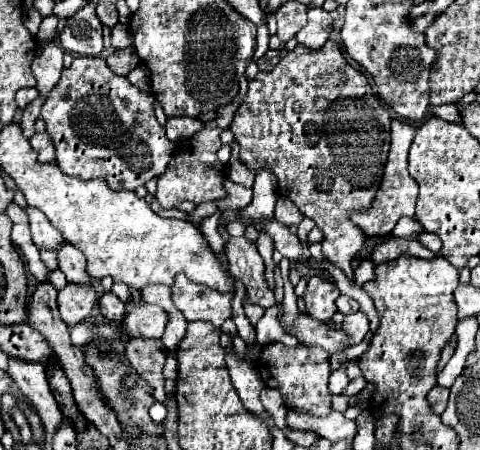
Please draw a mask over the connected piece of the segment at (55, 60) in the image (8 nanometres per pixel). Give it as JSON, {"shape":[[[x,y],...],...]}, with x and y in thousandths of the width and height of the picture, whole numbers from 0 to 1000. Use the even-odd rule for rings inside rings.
{"shape":[[[110,93],[94,98],[73,124],[65,156],[77,173],[77,200],[98,213],[123,182],[123,164],[131,156],[131,107]]]}

